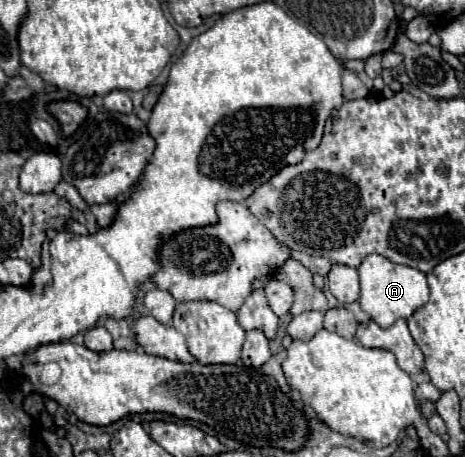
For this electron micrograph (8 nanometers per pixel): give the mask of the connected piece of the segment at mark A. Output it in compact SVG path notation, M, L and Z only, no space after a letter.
M369 254L361 262L359 280L361 280L361 308L379 324L379 326L391 326L391 322L399 318L409 318L419 306L423 306L429 300L429 286L427 278L421 270L395 264L387 260L381 254Z

